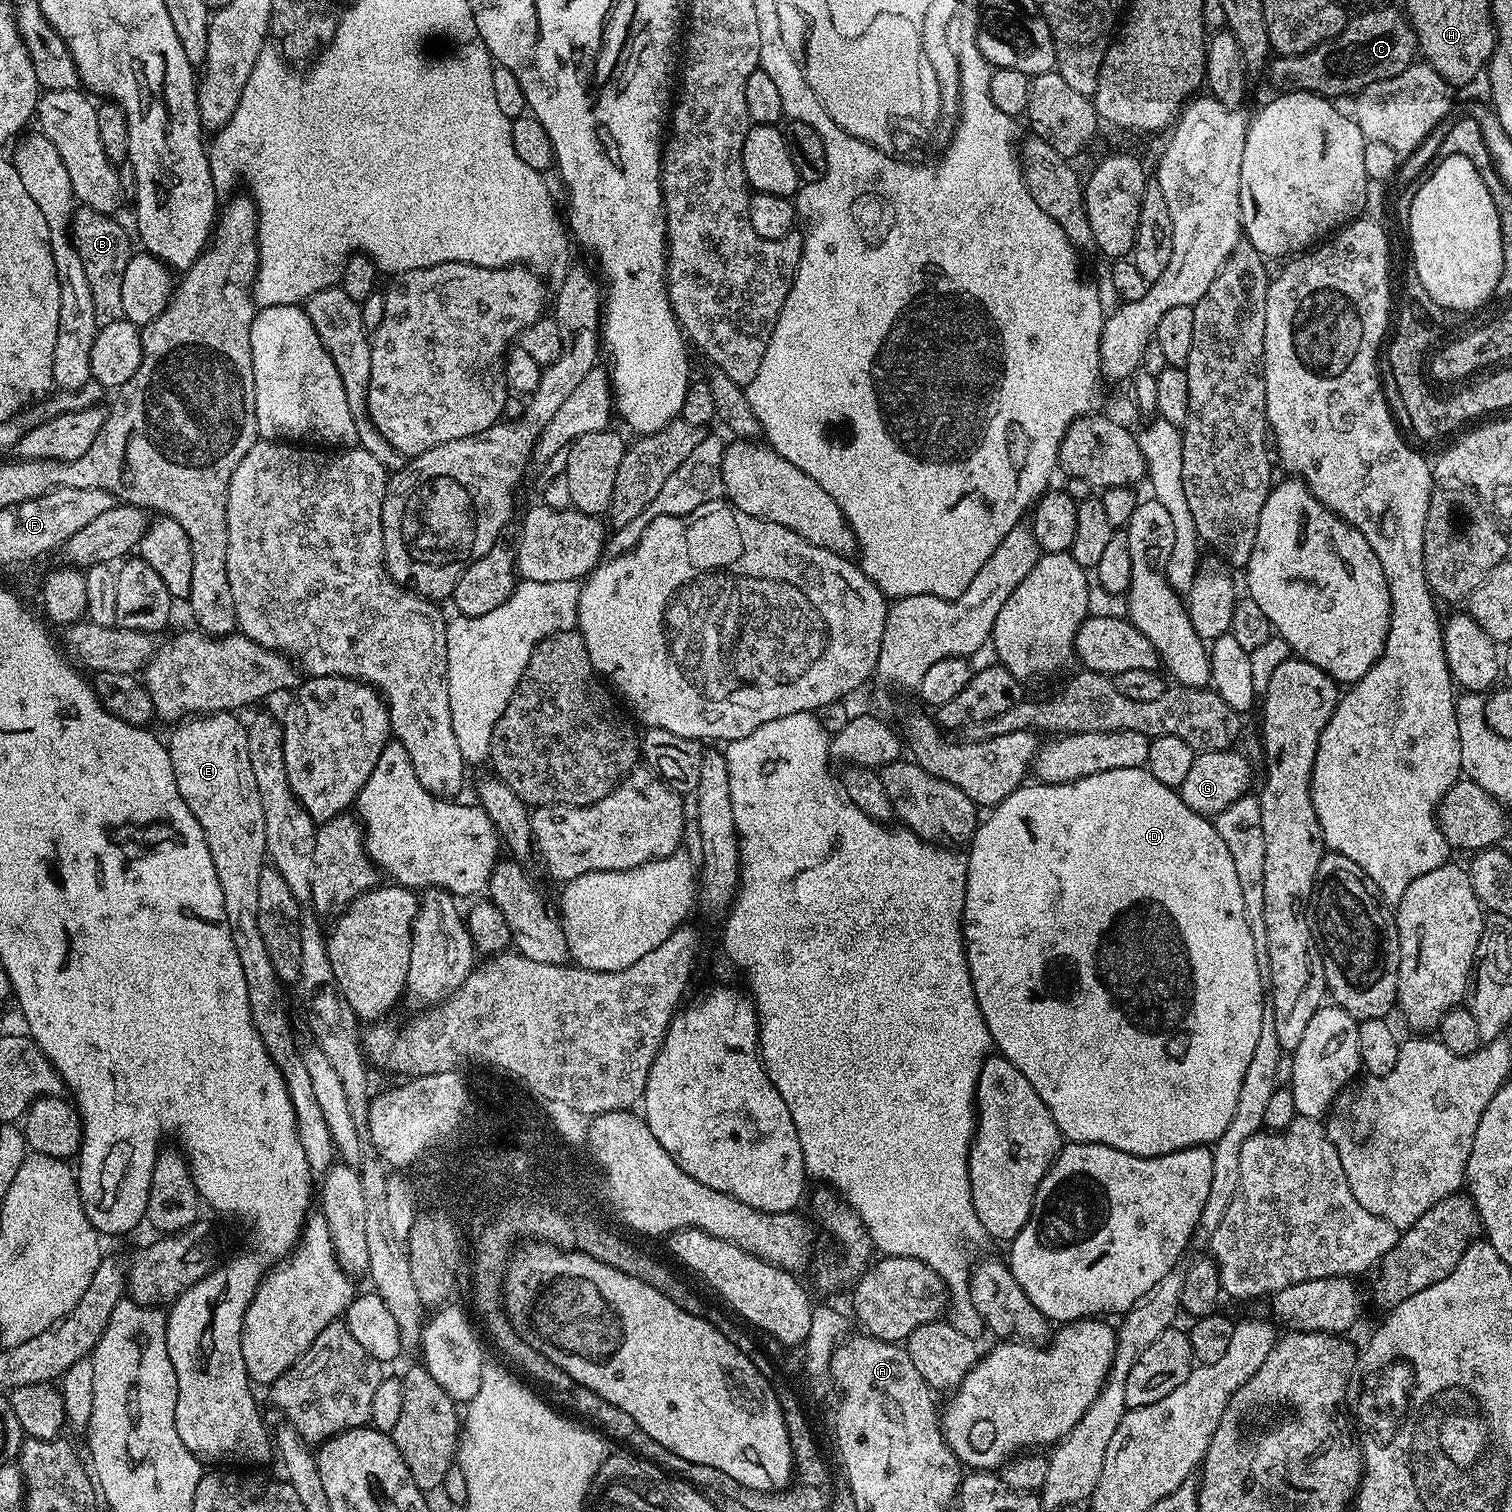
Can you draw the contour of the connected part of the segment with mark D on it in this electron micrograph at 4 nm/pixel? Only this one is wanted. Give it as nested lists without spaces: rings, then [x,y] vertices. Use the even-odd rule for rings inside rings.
[[[1147,767],[1110,770],[1075,780],[1069,784],[1028,782],[1015,788],[1002,803],[995,805],[989,812],[992,813],[985,820],[983,817],[979,821],[976,833],[972,835],[966,848],[968,873],[966,874],[966,898],[962,923],[964,949],[974,986],[974,998],[978,1002],[978,1010],[982,1010],[982,1018],[992,1035],[995,1051],[1006,1057],[1014,1066],[1018,1066],[1018,1070],[1022,1070],[1026,1082],[1030,1082],[1038,1098],[1046,1102],[1046,1110],[1050,1110],[1051,1120],[1056,1123],[1065,1141],[1078,1144],[1105,1144],[1114,1150],[1122,1150],[1126,1154],[1135,1156],[1161,1156],[1178,1150],[1215,1144],[1222,1130],[1230,1126],[1230,1118],[1234,1118],[1234,1106],[1238,1106],[1238,1090],[1242,1090],[1242,1077],[1246,1074],[1246,1066],[1250,1066],[1254,1046],[1258,1043],[1258,1034],[1262,1030],[1262,1010],[1266,1007],[1266,987],[1259,978],[1254,934],[1250,934],[1250,926],[1246,922],[1246,910],[1242,906],[1242,886],[1238,886],[1238,874],[1234,870],[1234,861],[1230,859],[1230,850],[1226,850],[1226,842],[1222,842],[1215,823],[1209,817],[1200,816],[1194,810],[1190,810],[1180,797],[1179,791],[1162,786],[1158,778],[1149,774]]]

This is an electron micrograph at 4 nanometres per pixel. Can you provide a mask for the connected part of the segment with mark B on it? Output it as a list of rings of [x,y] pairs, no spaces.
[[[77,207],[72,213],[72,244],[78,250],[78,258],[82,258],[82,266],[86,266],[86,282],[90,282],[90,290],[94,294],[94,314],[97,325],[109,324],[124,319],[122,310],[122,277],[126,275],[126,262],[134,254],[134,247],[128,241],[128,232],[112,220],[109,213],[99,212],[93,208]]]

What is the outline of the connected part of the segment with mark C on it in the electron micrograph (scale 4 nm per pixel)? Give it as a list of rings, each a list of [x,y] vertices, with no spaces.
[[[1372,8],[1361,16],[1353,15],[1342,30],[1342,34],[1326,41],[1325,44],[1320,44],[1317,48],[1297,56],[1276,56],[1267,65],[1266,76],[1269,76],[1280,90],[1293,88],[1301,92],[1315,92],[1317,96],[1325,98],[1348,95],[1351,97],[1374,82],[1385,80],[1394,74],[1402,74],[1402,70],[1409,68],[1417,56],[1416,32],[1412,29],[1412,22],[1407,15],[1401,9],[1399,12],[1396,8]]]

